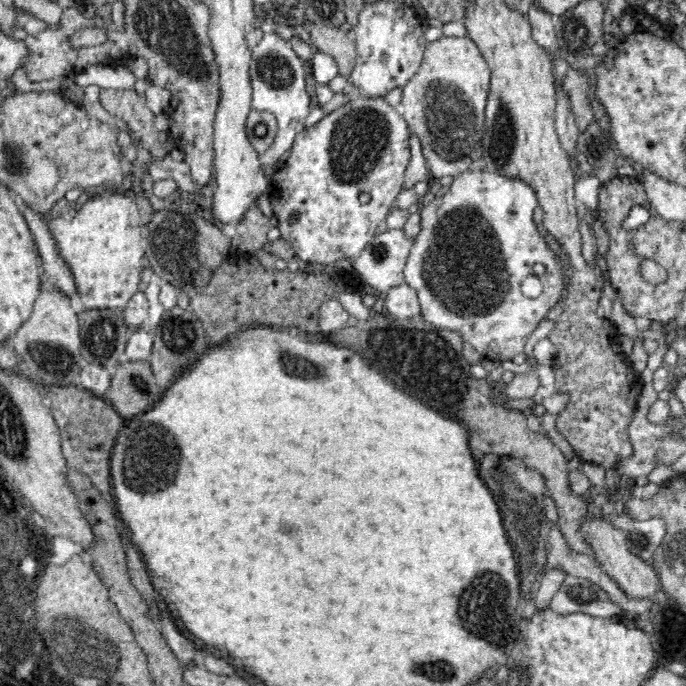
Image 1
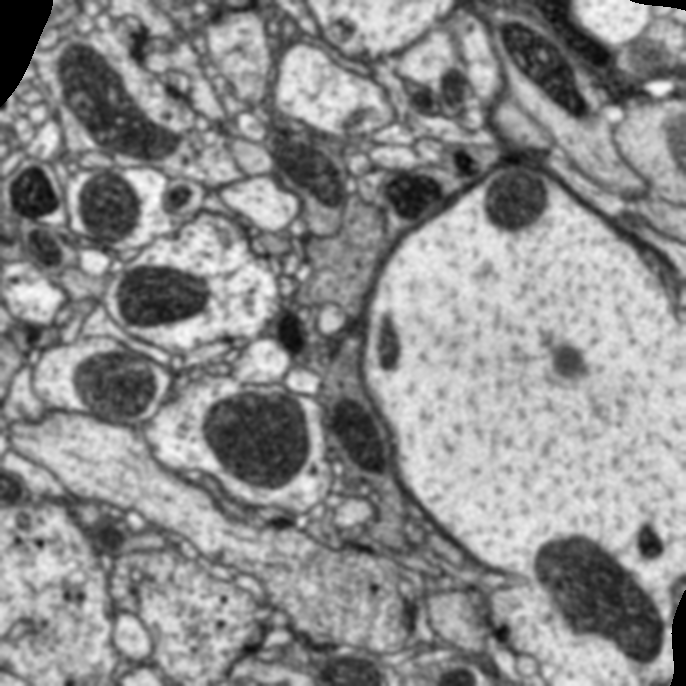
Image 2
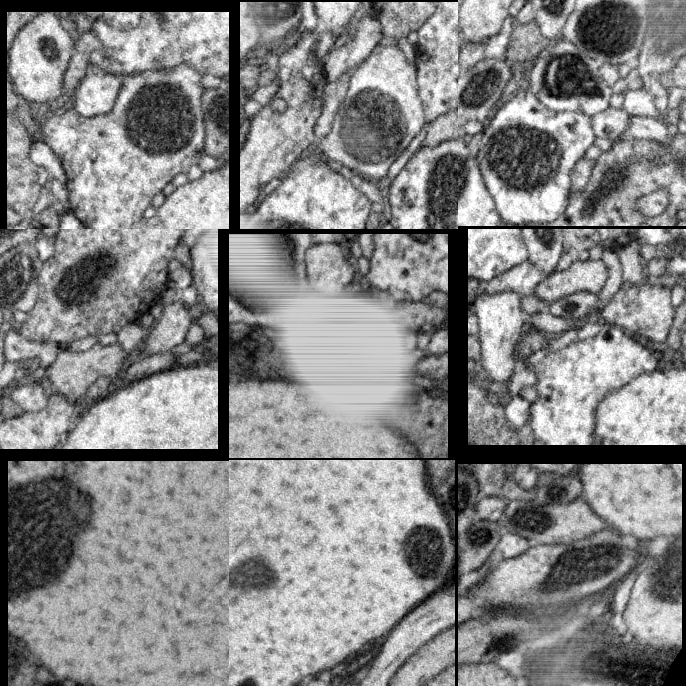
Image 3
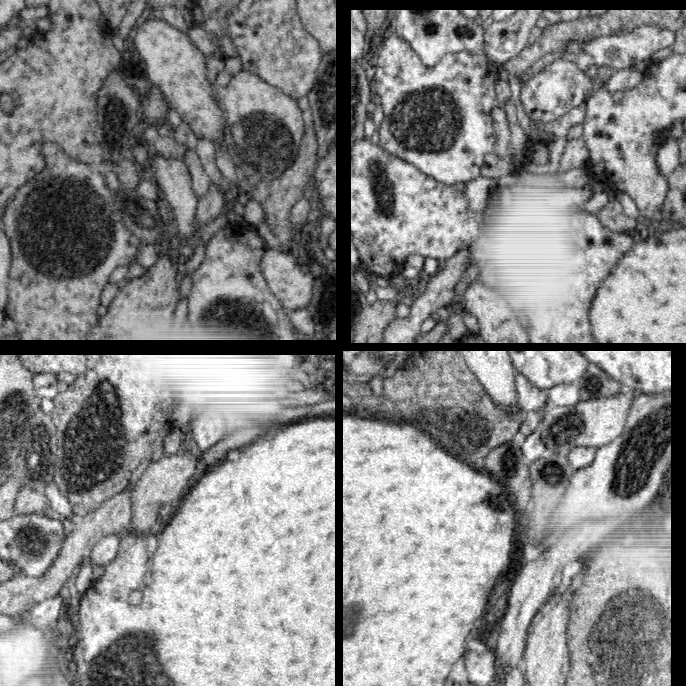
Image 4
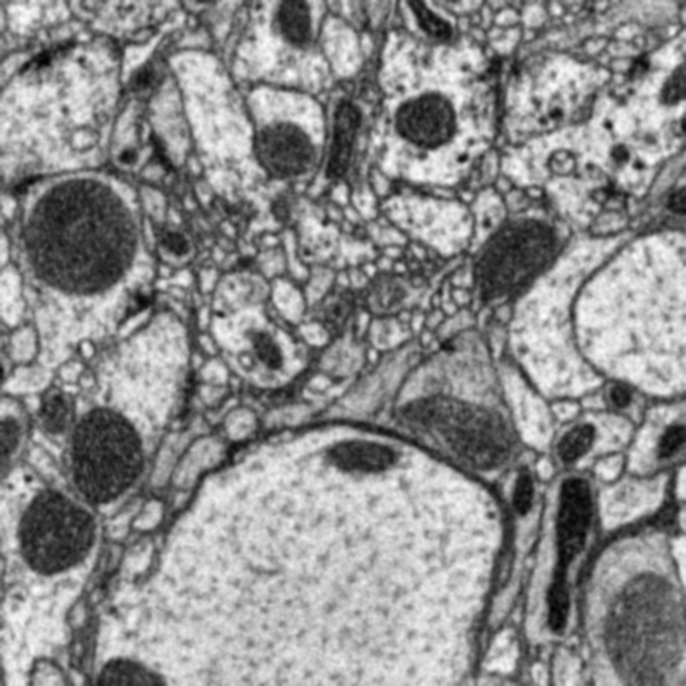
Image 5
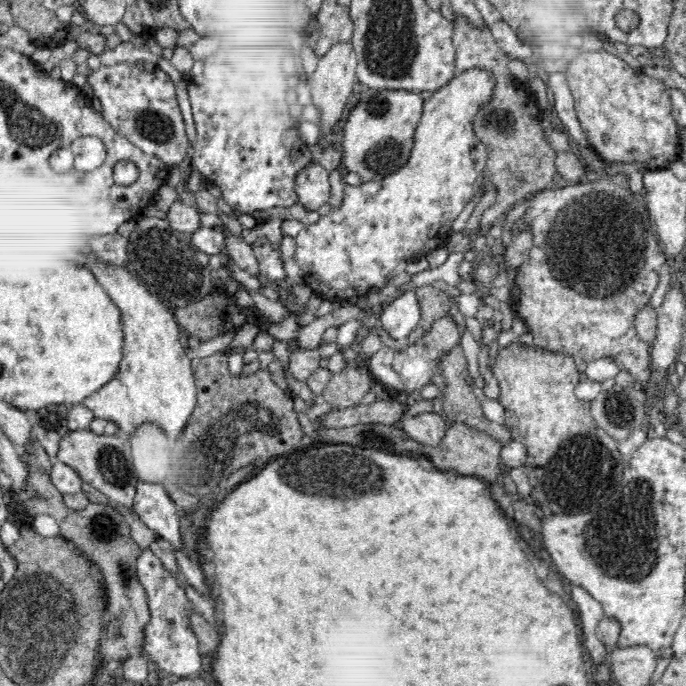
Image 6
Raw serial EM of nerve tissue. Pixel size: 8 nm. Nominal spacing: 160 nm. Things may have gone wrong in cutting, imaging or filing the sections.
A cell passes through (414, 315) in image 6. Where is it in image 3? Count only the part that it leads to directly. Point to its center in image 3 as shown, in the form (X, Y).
(329, 272)

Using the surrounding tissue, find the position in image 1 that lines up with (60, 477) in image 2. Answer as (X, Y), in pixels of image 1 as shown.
(545, 105)

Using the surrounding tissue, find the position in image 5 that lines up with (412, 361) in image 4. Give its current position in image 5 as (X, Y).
(428, 353)

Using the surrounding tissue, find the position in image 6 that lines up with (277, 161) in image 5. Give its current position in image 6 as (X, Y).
(408, 161)

